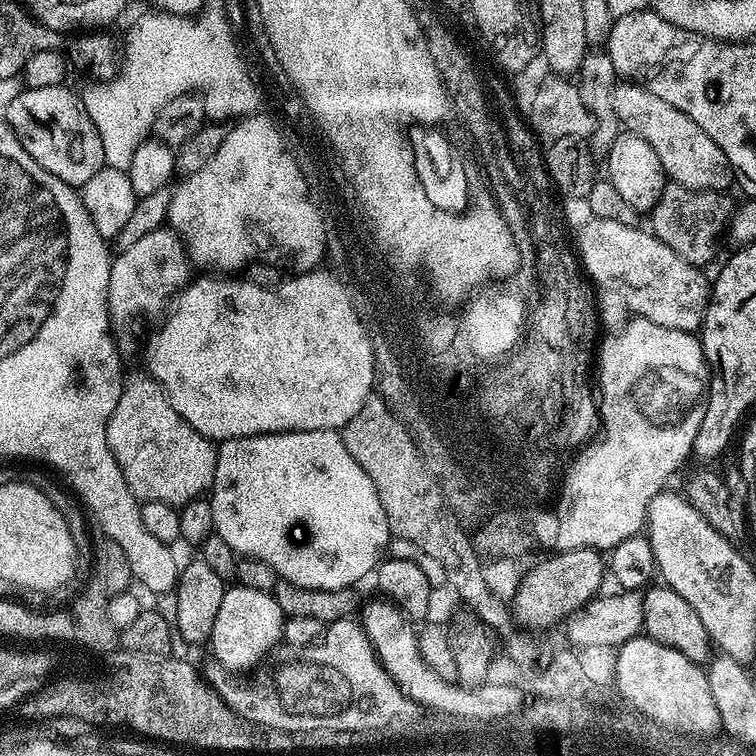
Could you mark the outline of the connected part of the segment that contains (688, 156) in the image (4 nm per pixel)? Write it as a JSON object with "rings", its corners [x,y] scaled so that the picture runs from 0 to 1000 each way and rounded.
{"rings":[[[841,108],[816,110],[812,115],[812,146],[815,155],[820,157],[821,165],[829,173],[837,175],[840,180],[854,183],[854,188],[865,193],[865,204],[870,204],[870,214],[876,214],[880,234],[885,239],[901,243],[905,249],[915,249],[919,254],[938,251],[958,254],[967,246],[971,224],[964,217],[960,204],[955,204],[950,188],[944,188],[944,183],[939,183],[939,177],[934,177],[934,172],[929,172],[929,167],[923,167],[923,161],[914,159],[909,149],[897,146],[886,135],[870,130],[870,124],[865,124]]]}

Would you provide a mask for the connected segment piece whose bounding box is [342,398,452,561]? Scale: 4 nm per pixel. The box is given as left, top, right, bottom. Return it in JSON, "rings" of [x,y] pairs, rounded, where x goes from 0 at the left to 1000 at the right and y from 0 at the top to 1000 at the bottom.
{"rings":[[[487,528],[479,542],[463,553],[452,575],[463,606],[468,606],[468,611],[484,622],[489,638],[495,638],[515,705],[542,717],[552,731],[561,734],[562,730],[571,741],[591,739],[597,734],[598,717],[593,717],[590,697],[583,689],[578,649],[558,622],[561,603],[549,593],[544,570],[529,558],[517,538],[507,528]]]}

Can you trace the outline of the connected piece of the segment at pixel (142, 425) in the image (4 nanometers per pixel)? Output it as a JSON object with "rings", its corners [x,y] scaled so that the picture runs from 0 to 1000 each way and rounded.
{"rings":[[[200,500],[180,503],[165,512],[156,526],[156,537],[151,537],[151,548],[146,548],[146,558],[140,563],[140,579],[146,595],[151,601],[159,626],[164,628],[167,644],[180,655],[181,663],[208,661],[229,669],[242,669],[253,661],[266,660],[279,647],[283,622],[286,620],[287,589],[274,582],[262,569],[253,566],[230,542],[222,530],[222,521]]]}

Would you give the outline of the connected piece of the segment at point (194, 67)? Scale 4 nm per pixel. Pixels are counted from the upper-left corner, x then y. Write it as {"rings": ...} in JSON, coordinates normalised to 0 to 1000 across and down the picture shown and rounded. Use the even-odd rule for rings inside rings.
{"rings":[[[279,5],[258,25],[196,13],[171,40],[164,63],[161,58],[164,81],[153,102],[108,122],[110,140],[130,172],[130,183],[135,183],[142,221],[169,228],[180,196],[197,181],[216,143],[243,123],[267,124],[274,157],[280,161],[302,161],[306,153],[321,156],[345,147],[345,123],[339,122],[339,111],[317,75],[303,17]]]}

